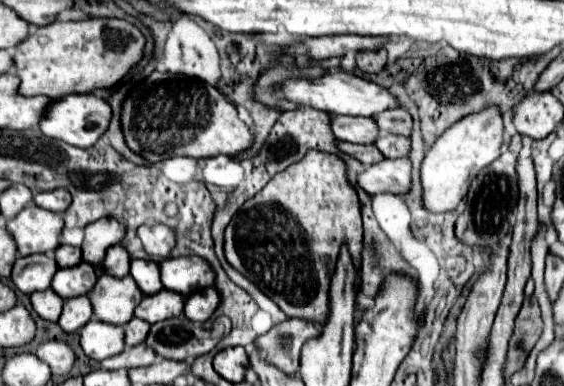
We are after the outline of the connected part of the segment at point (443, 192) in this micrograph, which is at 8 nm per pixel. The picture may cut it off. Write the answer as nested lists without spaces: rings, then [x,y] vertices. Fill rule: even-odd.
[[[497,107],[483,109],[479,113],[467,115],[455,125],[451,125],[445,135],[441,135],[433,147],[427,151],[421,163],[421,187],[423,187],[423,207],[431,213],[455,211],[461,199],[467,195],[473,175],[495,161],[501,155],[503,145],[503,119]]]

